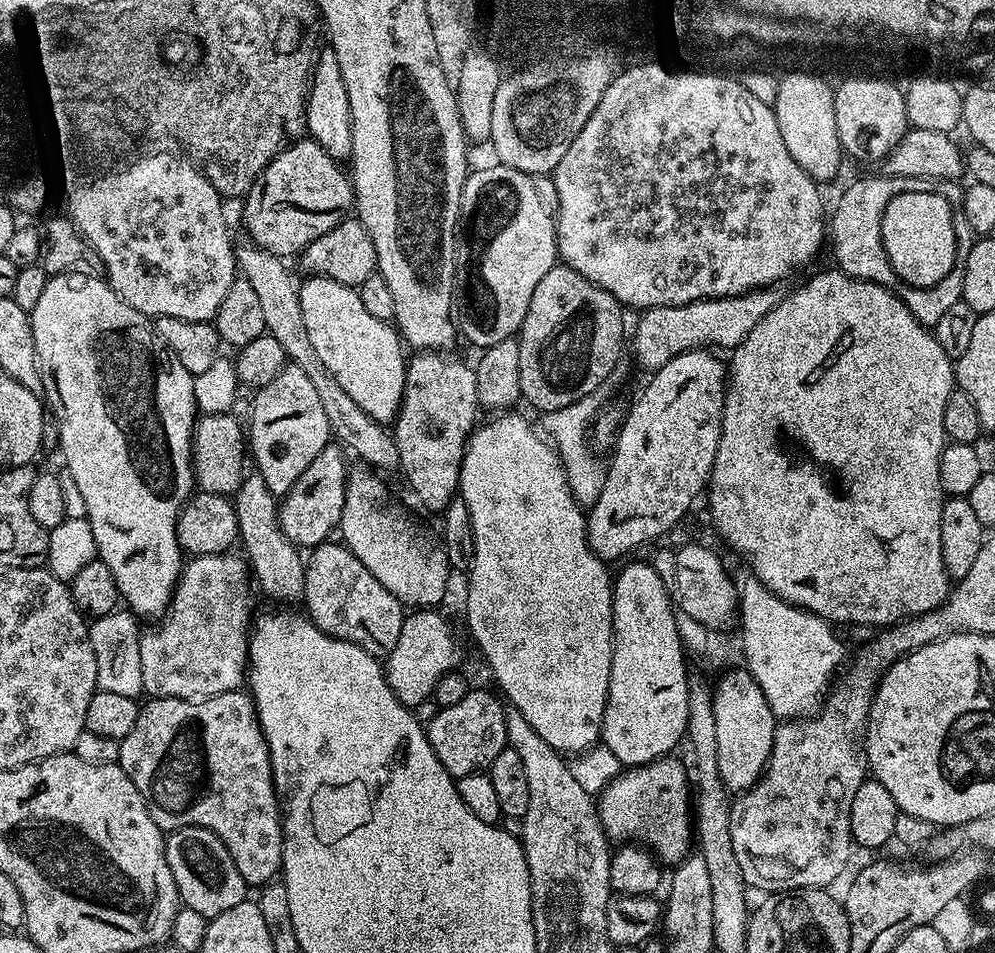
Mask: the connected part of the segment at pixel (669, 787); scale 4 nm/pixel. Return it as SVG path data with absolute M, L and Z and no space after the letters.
M667 756L652 763L629 767L621 771L599 793L597 799L597 815L609 839L616 842L639 840L648 845L653 853L670 866L680 863L691 851L690 840L694 838L692 827L692 812L690 808L690 774L685 766L676 759L676 756Z

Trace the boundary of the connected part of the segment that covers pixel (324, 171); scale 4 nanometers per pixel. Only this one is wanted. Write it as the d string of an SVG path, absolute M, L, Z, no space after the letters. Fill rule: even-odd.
M300 138L281 148L242 200L251 243L289 258L303 252L314 238L334 230L354 208L354 181L340 168L341 161L326 154L311 138Z

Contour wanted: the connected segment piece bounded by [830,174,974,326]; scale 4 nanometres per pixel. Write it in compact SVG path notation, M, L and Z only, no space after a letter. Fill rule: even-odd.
M864 176L856 180L840 196L836 209L830 212L830 248L832 244L832 256L836 259L835 267L848 276L859 280L869 280L880 284L884 288L891 288L899 296L902 303L918 318L918 322L925 326L935 326L938 318L950 310L950 306L961 303L962 300L962 274L963 267L955 266L936 285L929 288L919 288L910 284L901 283L894 266L889 264L886 250L882 240L882 218L886 206L896 195L907 192L933 192L942 195L953 206L953 226L956 227L957 261L964 261L970 254L974 243L974 233L970 222L966 222L964 213L964 188L954 180L923 180L922 178L902 178L901 176Z

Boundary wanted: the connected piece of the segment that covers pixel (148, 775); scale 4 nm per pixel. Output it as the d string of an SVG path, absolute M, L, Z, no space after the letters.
M237 690L205 700L149 699L138 720L120 741L120 769L142 794L150 818L161 830L199 826L210 830L230 850L238 874L249 886L273 883L284 867L282 804L272 780L272 763L260 729L256 704L247 691Z

